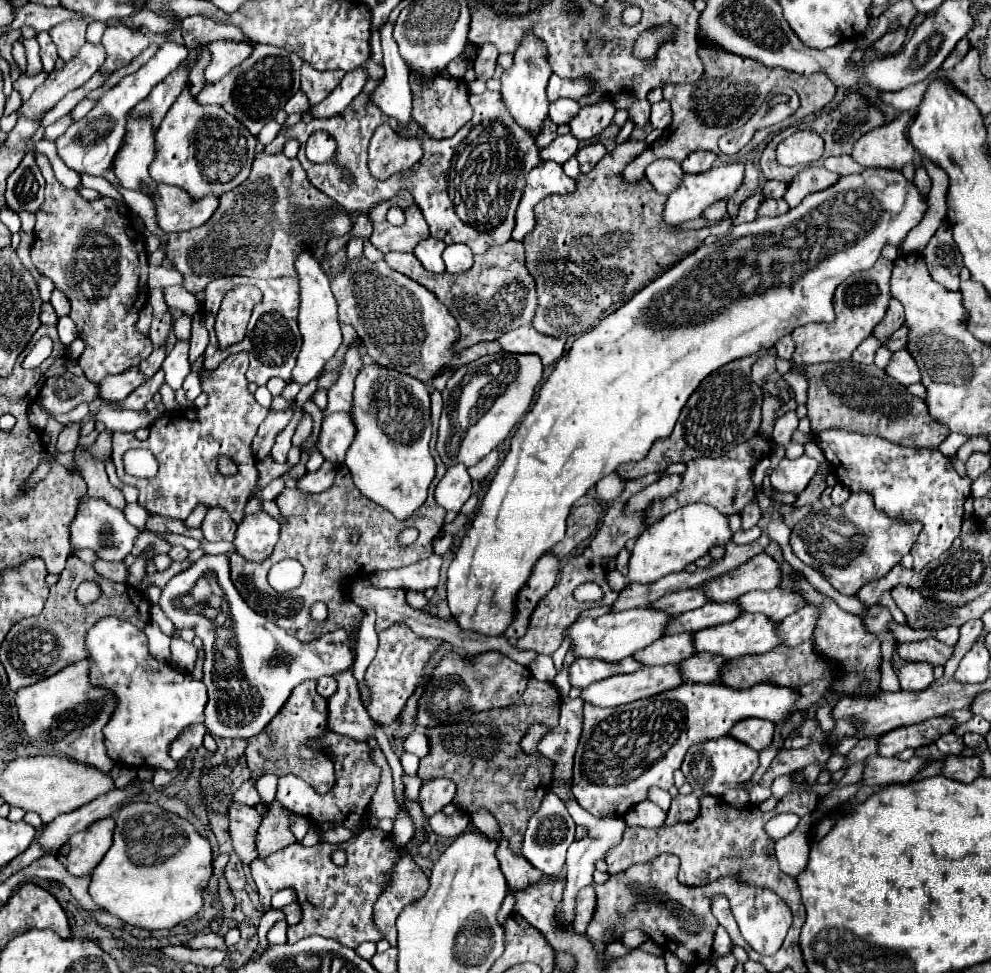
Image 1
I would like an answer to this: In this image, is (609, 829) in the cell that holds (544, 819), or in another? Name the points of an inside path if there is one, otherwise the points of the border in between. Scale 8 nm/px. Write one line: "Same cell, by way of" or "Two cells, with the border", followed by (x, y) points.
Two cells, with the border (551, 790), (565, 804), (575, 826)

